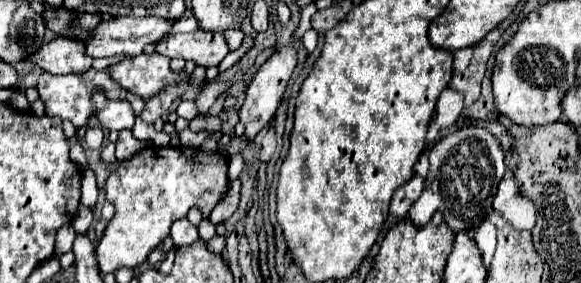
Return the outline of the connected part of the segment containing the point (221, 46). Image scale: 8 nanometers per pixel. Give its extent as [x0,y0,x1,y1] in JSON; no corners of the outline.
[154,31,228,67]

